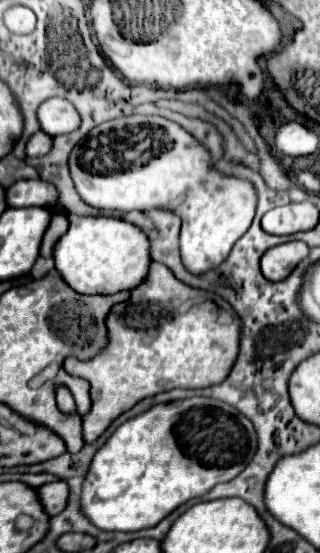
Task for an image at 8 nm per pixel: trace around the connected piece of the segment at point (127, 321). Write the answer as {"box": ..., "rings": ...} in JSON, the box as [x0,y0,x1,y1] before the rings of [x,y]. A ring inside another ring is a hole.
{"box":[63,262,241,442],"rings":[[[151,262],[145,280],[131,290],[131,298],[111,308],[105,320],[107,332],[109,332],[109,344],[105,346],[105,352],[99,352],[97,356],[93,356],[93,360],[85,360],[85,362],[73,356],[65,358],[63,368],[71,376],[85,378],[91,384],[93,406],[83,416],[85,442],[97,440],[117,416],[121,416],[123,412],[127,412],[147,396],[155,396],[159,392],[167,392],[173,388],[205,388],[225,380],[239,352],[241,324],[237,318],[233,318],[233,322],[221,324],[219,320],[221,310],[213,300],[193,302],[193,298],[207,298],[207,296],[203,290],[195,290],[179,282],[165,264]]]}

